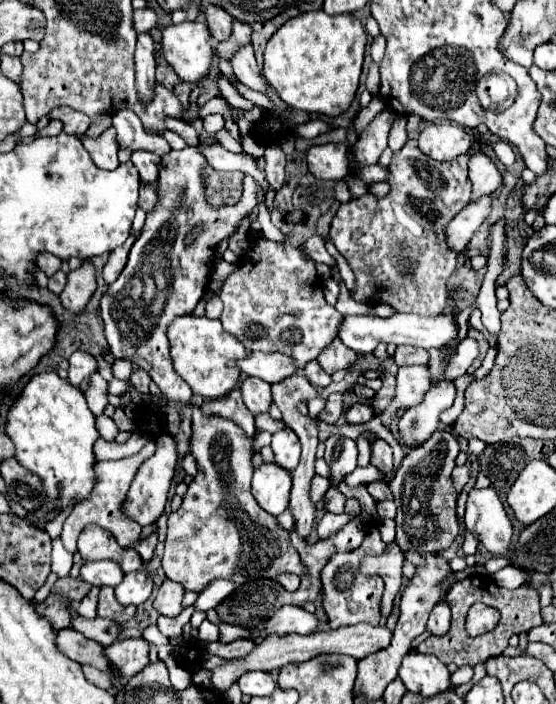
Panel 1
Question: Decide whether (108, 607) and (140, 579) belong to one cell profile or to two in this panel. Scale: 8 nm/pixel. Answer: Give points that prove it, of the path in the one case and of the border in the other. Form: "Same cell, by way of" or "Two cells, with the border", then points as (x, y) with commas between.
Two cells, with the border (114, 588), (115, 597), (117, 598), (117, 601), (121, 603), (121, 605), (137, 606)

